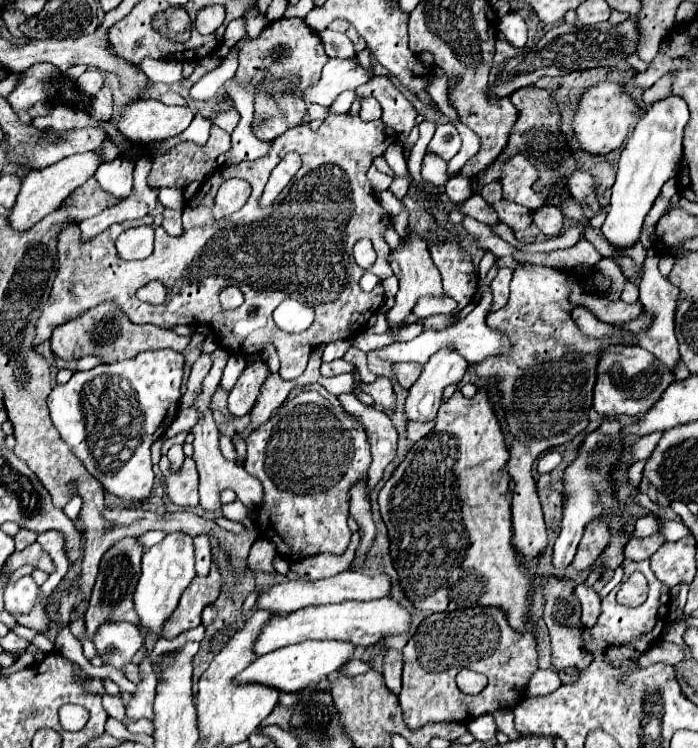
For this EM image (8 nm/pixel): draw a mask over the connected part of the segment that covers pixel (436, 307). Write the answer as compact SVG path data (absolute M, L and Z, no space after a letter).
M442 295L442 297L422 297L422 301L418 301L414 305L414 315L418 319L430 317L430 315L448 315L454 307L456 307L456 301L452 297L448 297L448 295Z

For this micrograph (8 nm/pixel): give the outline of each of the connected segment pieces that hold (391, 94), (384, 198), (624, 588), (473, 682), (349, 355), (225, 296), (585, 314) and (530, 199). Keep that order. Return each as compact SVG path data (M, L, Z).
M374 77L366 85L362 85L356 93L360 97L372 95L382 105L384 111L382 121L388 123L388 127L396 129L396 133L402 133L404 137L400 137L400 143L404 143L412 127L416 125L414 119L418 113L412 107L412 103L408 103L408 99L404 99L404 95L394 87L394 83L386 77Z
M389 190L379 193L378 203L380 203L391 218L397 216L403 206L403 203L398 200Z
M634 572L624 582L616 596L618 603L629 607L637 607L646 601L648 593L648 582L640 572Z
M464 668L456 676L456 683L463 693L476 695L486 687L488 680L485 675Z
M350 347L350 349L346 351L344 359L350 361L352 365L356 365L358 371L366 371L366 353L364 353L364 351L360 351L360 349L356 349L356 347Z
M235 285L222 289L220 293L220 303L222 303L222 309L236 309L240 303L244 301L242 297L242 291Z
M576 307L572 313L574 321L578 323L578 327L582 329L582 333L590 335L590 337L602 337L602 335L622 335L622 331L618 327L612 327L610 323L602 323L598 321L586 307Z
M514 155L508 157L502 175L500 175L500 185L502 185L502 197L504 201L514 201L518 205L524 205L530 211L536 211L544 207L548 189L534 193L532 183L538 179L538 171L524 155Z

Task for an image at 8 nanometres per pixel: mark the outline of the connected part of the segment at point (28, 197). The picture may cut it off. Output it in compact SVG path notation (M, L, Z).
M94 151L82 153L82 155L72 155L66 157L64 161L58 161L56 165L50 165L48 169L40 169L40 171L28 171L22 183L22 189L16 197L16 203L12 207L12 213L8 217L8 225L14 231L28 231L32 229L38 221L42 221L48 213L56 211L64 199L76 189L80 187L88 177L92 177L96 173L100 165L100 155Z

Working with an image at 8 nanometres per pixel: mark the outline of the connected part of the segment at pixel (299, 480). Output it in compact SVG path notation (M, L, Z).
M312 391L300 395L290 395L278 409L272 413L270 421L260 425L246 439L248 455L244 461L244 469L262 481L264 485L264 503L258 509L258 531L262 537L270 539L282 557L290 561L312 557L318 553L334 553L340 555L346 551L352 531L348 529L348 493L356 483L360 473L368 471L372 457L368 453L368 441L364 427L358 421L352 421L344 407L334 397L334 401L324 399L320 393Z

